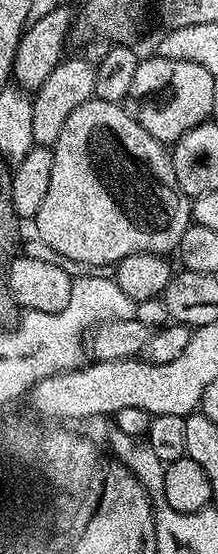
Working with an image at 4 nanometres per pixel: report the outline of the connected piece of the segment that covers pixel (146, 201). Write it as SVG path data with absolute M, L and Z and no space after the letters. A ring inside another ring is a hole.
M95 98L82 102L66 118L66 126L62 126L52 153L54 170L50 170L50 187L34 218L41 242L57 252L52 254L65 256L60 258L76 264L114 266L130 254L162 256L179 249L182 234L193 223L192 200L178 186L169 149L138 126L123 103L111 104Z

